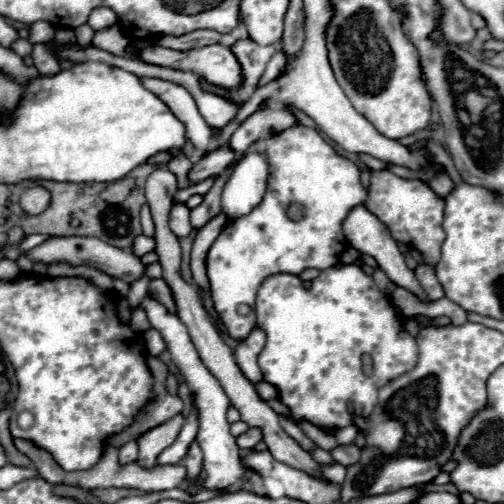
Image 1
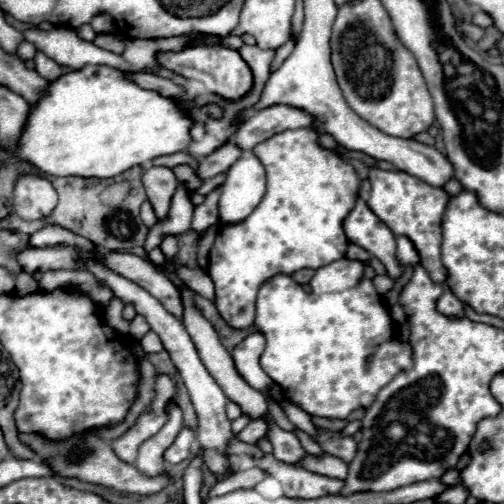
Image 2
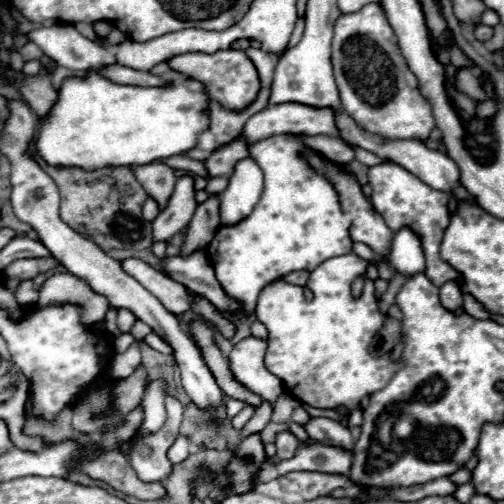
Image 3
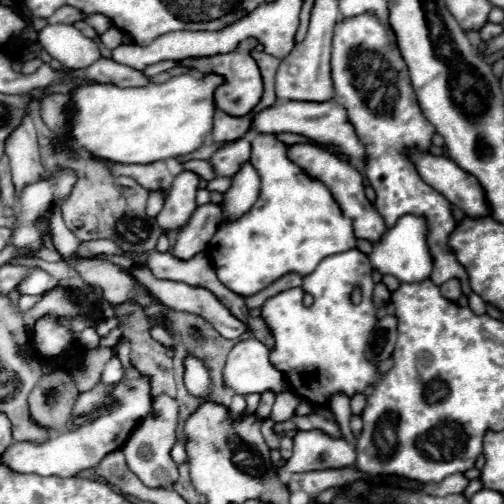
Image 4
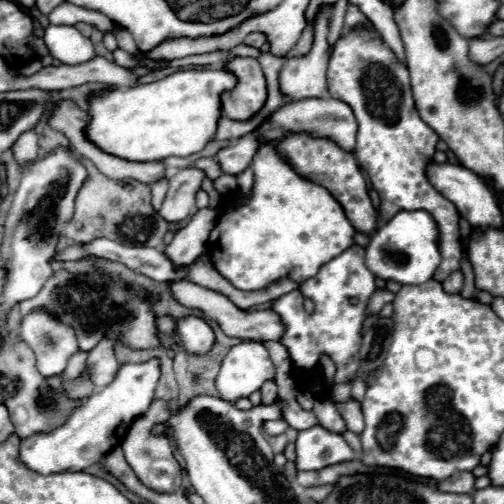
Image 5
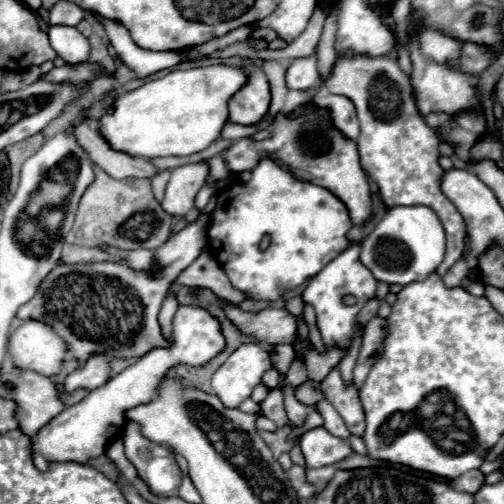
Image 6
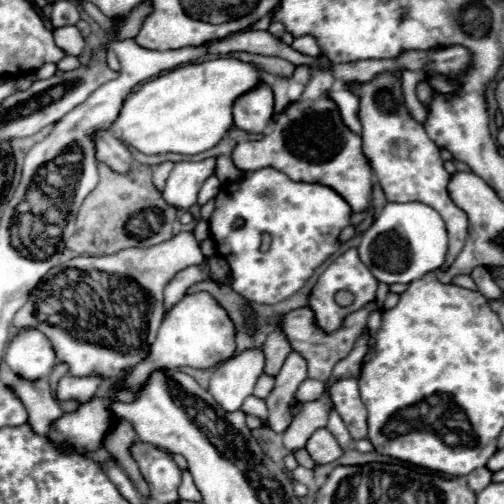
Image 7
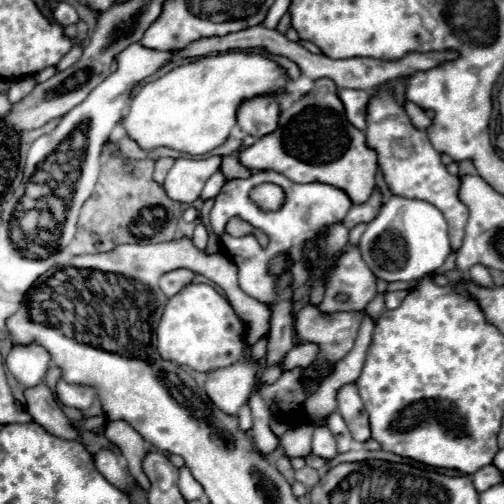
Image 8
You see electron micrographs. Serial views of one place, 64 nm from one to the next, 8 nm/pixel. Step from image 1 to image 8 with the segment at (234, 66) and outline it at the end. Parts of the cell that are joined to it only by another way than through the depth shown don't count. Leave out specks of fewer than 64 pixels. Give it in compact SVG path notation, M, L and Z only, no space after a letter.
M256 96L242 102L238 110L238 124L246 134L262 138L276 130L278 116L280 110L278 110L278 100L274 96Z

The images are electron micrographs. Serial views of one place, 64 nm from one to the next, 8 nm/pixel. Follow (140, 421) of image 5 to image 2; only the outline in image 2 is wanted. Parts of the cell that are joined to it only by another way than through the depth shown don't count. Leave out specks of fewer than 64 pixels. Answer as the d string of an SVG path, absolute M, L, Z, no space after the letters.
M170 402L168 422L162 426L162 430L156 436L152 436L140 444L134 466L140 468L140 472L144 472L144 476L164 474L168 468L164 462L164 450L176 440L180 430L182 430L182 410L176 402Z

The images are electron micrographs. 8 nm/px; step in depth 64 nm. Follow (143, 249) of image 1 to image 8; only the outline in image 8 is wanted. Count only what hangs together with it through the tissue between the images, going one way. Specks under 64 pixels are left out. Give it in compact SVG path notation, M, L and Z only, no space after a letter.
M210 156L202 160L178 158L164 180L166 194L172 200L192 204L200 196L208 178L220 168L220 162L222 156Z

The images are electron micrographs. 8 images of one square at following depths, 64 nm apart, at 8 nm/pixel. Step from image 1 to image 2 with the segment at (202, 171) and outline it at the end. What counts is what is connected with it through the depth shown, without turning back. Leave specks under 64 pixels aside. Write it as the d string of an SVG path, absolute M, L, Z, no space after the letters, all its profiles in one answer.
M226 142L226 144L222 144L218 150L214 150L210 156L206 156L206 158L200 162L198 174L200 174L202 180L212 178L212 176L216 176L216 174L222 174L222 172L226 172L240 156L242 156L242 150L240 150L234 142Z

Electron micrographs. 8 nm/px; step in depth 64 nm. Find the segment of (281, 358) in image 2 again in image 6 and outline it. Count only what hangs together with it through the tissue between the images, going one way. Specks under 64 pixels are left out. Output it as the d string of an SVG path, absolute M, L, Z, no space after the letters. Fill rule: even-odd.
M352 244L350 248L346 248L340 256L336 256L330 264L326 264L306 286L300 302L298 298L288 300L286 310L290 314L294 314L298 318L298 334L300 334L300 342L294 346L296 356L300 356L300 350L310 345L308 340L308 325L303 318L303 304L312 304L316 310L316 320L318 320L318 328L322 334L322 340L328 348L332 346L344 346L348 348L352 342L352 334L354 334L354 326L356 326L356 314L360 312L360 308L376 296L376 284L378 280L372 276L372 272L368 272L368 268L364 268L364 264L360 264L360 246ZM352 294L356 298L356 304L346 306L342 304L342 296Z

